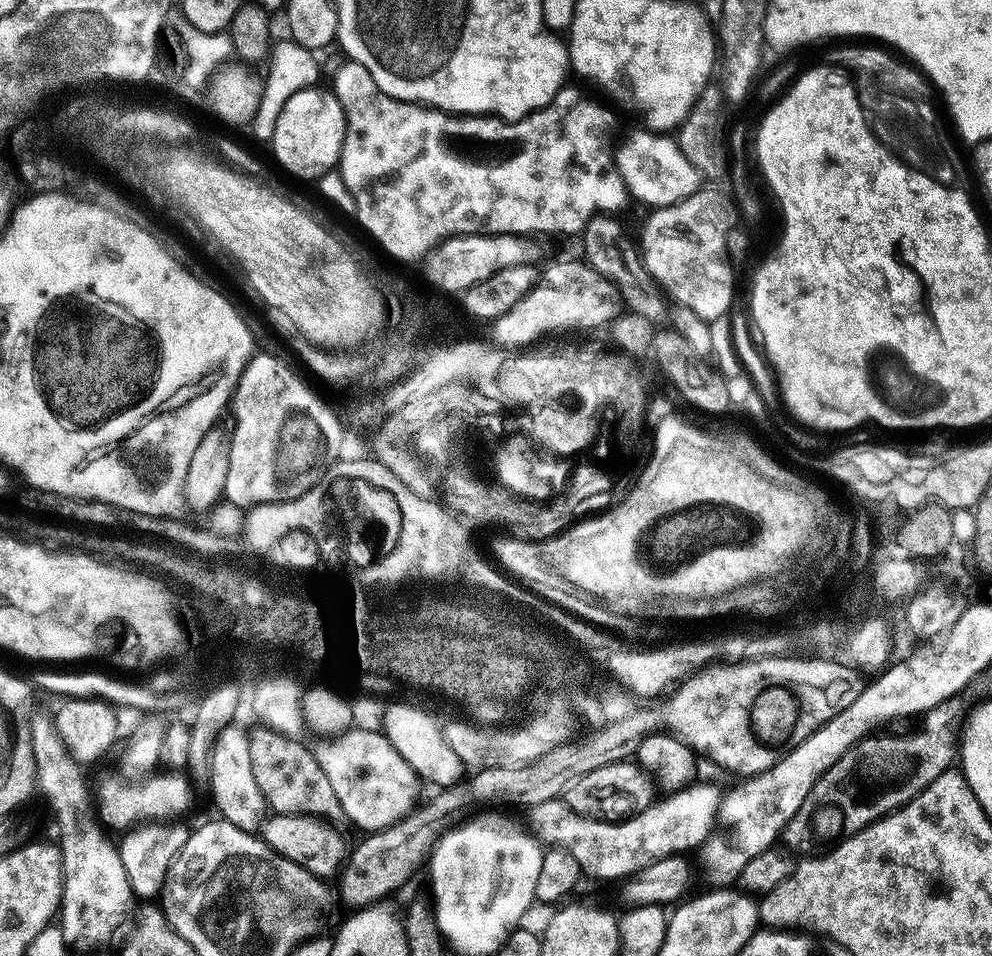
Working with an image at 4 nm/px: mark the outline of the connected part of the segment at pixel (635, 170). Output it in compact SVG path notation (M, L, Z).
M643 130L632 136L629 144L615 149L616 168L627 184L629 193L636 196L649 209L665 208L671 204L681 204L695 196L703 187L704 178L693 163L680 150L679 143L671 135Z

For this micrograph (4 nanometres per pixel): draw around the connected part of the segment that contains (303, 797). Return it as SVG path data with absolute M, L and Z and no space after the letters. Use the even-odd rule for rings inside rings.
M267 726L257 729L248 740L254 782L258 782L265 793L280 792L280 796L267 797L267 807L281 816L339 817L341 810L338 794L334 794L334 786L330 786L330 778L326 778L326 770L322 770L316 761L311 747L307 743L299 744L299 739L274 732Z

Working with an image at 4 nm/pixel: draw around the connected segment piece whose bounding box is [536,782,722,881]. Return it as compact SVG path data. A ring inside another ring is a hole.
M693 782L673 791L665 795L668 796L665 800L657 799L649 808L615 822L583 816L563 798L552 799L538 807L538 824L549 845L565 848L574 854L585 877L623 881L667 856L688 854L691 848L696 850L707 843L713 835L716 818L718 820L721 815L722 792L712 784L700 783Z

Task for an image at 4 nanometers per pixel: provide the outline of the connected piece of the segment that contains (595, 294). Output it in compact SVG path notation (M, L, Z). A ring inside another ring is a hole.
M583 259L564 260L548 268L548 284L537 283L536 287L513 306L506 314L491 321L491 343L505 350L524 350L535 345L539 336L551 332L568 332L571 328L588 328L591 324L607 325L618 315L618 295L616 285L596 272L591 264ZM533 343L533 344L532 344Z

